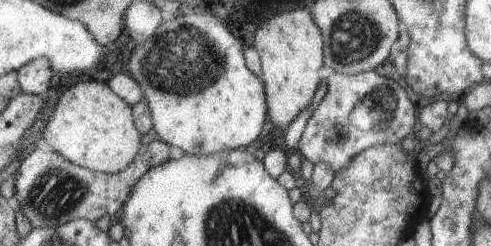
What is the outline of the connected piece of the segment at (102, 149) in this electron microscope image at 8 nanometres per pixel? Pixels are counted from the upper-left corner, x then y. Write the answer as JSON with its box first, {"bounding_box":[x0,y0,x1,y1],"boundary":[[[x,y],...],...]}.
{"bounding_box":[41,79,143,175],"boundary":[[[83,79],[57,99],[57,105],[41,133],[43,141],[75,165],[107,175],[115,175],[131,167],[143,149],[133,105],[119,97],[111,85],[93,79]]]}

